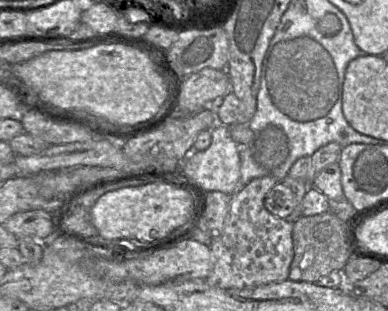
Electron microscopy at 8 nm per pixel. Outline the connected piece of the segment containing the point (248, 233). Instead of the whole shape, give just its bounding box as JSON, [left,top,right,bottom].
[206,176,310,289]

